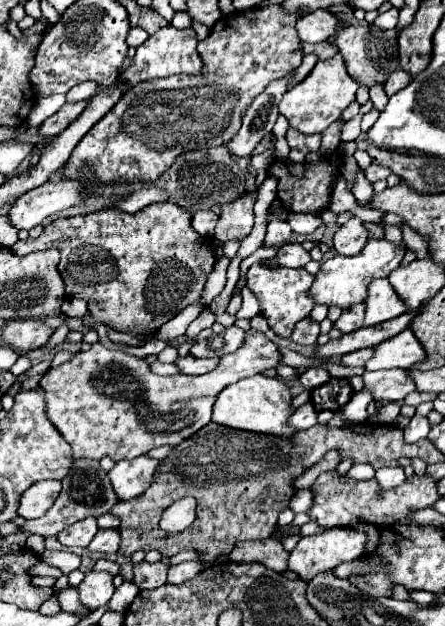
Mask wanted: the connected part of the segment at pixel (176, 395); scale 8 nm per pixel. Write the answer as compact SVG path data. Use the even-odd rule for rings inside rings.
M254 329L246 331L244 345L238 351L222 357L214 371L198 377L160 377L154 375L148 369L148 363L140 357L111 351L94 343L88 351L80 351L72 361L50 369L42 377L42 387L46 389L46 413L52 425L72 445L76 459L102 459L104 455L112 461L134 459L152 447L178 445L182 439L194 435L210 423L214 399L226 385L276 369L280 363L282 355L276 343ZM110 377L112 395L106 391Z

